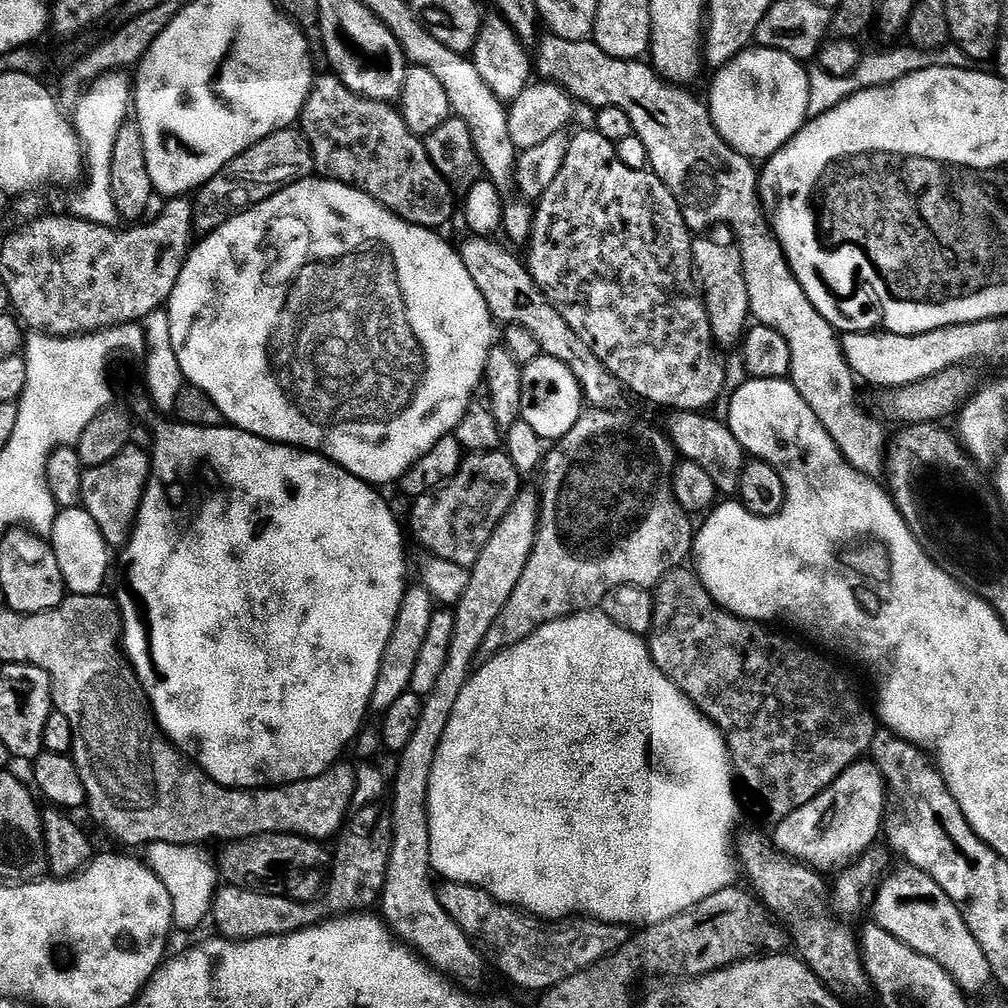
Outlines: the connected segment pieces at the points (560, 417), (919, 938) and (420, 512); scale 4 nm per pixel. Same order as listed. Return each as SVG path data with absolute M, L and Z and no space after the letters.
M542 354L523 367L521 376L521 421L531 426L544 442L557 442L573 428L575 408L582 404L579 382L562 361Z
M910 866L904 868L898 869L893 876L891 874L885 875L875 889L874 899L870 904L870 912L872 908L871 919L878 927L888 931L894 938L900 939L911 950L938 962L943 970L953 976L954 982L965 994L982 991L988 983L993 983L994 973L982 946L978 946L978 938L974 938L974 934L970 934L958 906L946 895L942 886L938 886L938 882L934 882L934 878L930 878L917 868Z
M507 451L473 452L465 455L460 471L435 492L415 501L412 518L416 536L429 548L431 555L460 567L471 569L472 564L486 550L486 542L510 510L522 491L522 476L517 472Z

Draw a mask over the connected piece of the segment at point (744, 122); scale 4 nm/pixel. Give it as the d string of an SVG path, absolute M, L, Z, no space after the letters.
M749 47L717 71L706 105L718 134L738 154L748 156L753 162L767 161L776 151L792 140L809 119L808 69L790 54L773 48Z

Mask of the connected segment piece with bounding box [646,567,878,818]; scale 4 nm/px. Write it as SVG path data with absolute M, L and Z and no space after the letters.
M691 567L675 568L667 571L654 589L654 622L646 640L654 662L724 733L735 775L744 779L745 786L753 788L768 803L776 818L794 814L794 810L831 788L851 764L863 757L860 755L868 747L873 747L877 717L830 661L803 648L796 640L771 632L768 629L771 627L763 623L743 620L727 612L704 589L704 583Z

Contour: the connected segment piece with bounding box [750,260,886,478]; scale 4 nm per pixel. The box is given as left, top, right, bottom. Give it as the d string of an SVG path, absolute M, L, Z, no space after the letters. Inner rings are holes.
M772 260L772 276L780 280L780 288L784 288L784 292L760 292L760 296L756 296L756 305L750 308L751 315L757 316L756 320L761 325L773 328L786 338L790 346L790 379L793 386L800 391L810 410L814 410L818 422L822 422L830 438L834 438L838 450L849 464L865 477L876 478L886 468L884 428L860 409L856 398L858 377L844 357L844 346L837 329L826 322L810 298L806 298L802 286L792 275L792 269L784 272L784 268L780 268L780 260Z

